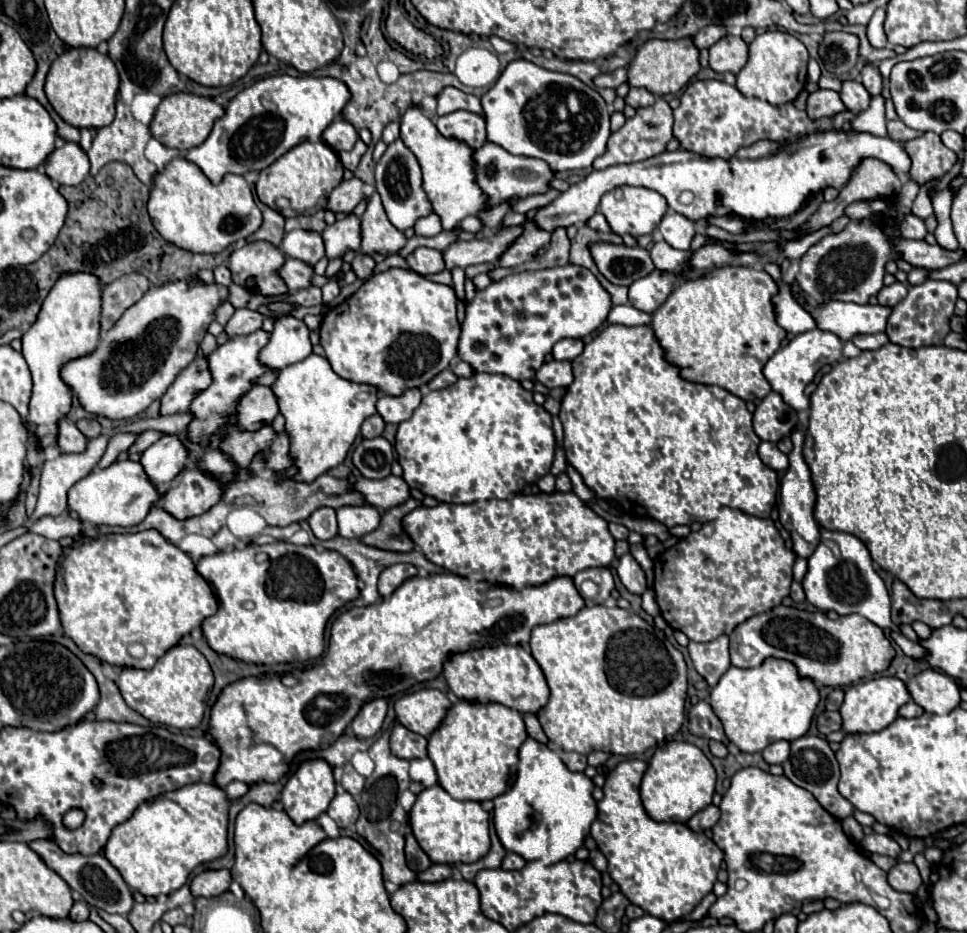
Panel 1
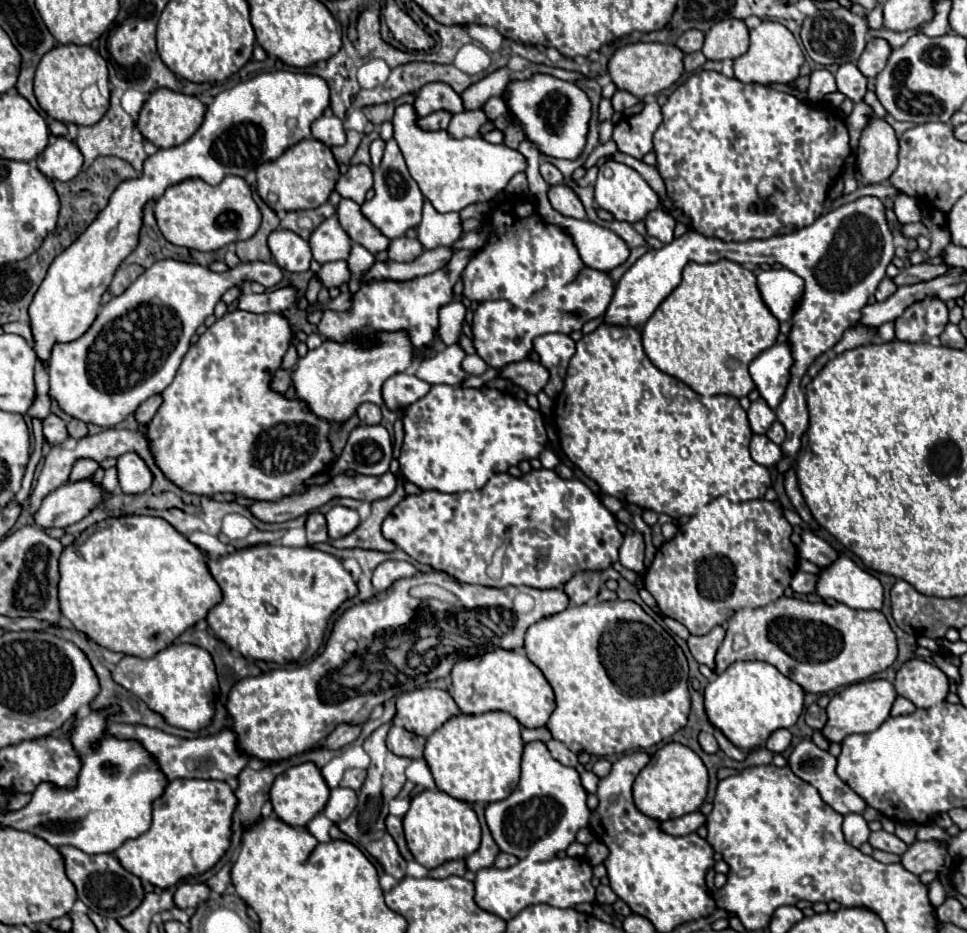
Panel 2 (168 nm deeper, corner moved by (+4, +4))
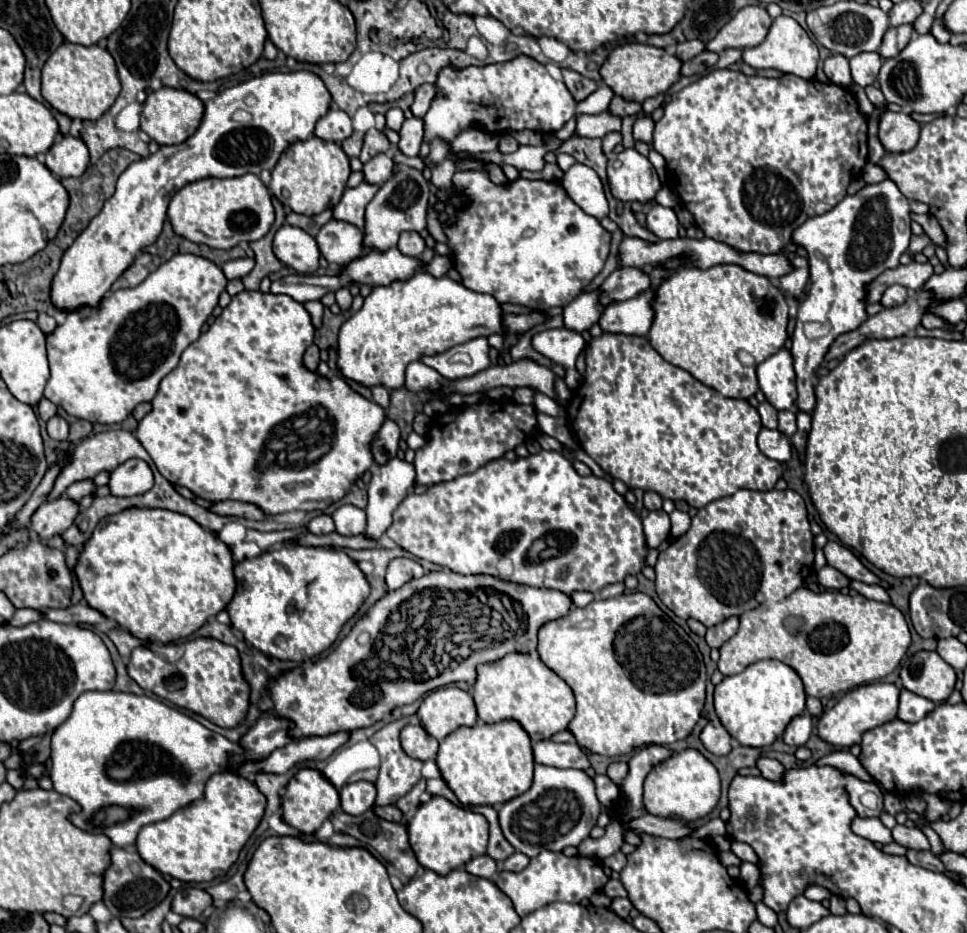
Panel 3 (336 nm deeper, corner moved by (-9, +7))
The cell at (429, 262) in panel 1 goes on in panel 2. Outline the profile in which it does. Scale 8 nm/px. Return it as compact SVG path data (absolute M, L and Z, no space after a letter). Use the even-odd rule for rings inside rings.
M396 237L390 241L388 245L388 257L392 261L414 261L420 253L422 253L422 245L418 239L410 239L410 237Z

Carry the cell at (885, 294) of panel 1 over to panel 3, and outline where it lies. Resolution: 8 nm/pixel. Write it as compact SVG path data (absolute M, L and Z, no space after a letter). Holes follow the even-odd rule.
M893 284L893 286L889 286L885 290L885 294L881 298L881 304L885 308L891 308L891 306L897 306L897 304L903 304L905 298L907 298L907 288L903 288L899 284Z

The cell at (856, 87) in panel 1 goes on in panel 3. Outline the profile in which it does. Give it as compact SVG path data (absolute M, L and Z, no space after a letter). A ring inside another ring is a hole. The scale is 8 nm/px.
M861 52L861 54L853 56L849 62L851 62L853 82L861 88L867 88L877 80L877 74L883 64L883 60L877 52Z

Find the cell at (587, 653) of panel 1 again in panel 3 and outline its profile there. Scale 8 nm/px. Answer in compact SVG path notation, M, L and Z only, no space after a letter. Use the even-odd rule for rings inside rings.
M643 592L621 594L621 596L615 596L615 598L609 598L609 600L593 600L585 608L575 608L573 606L567 616L541 626L541 630L539 630L539 656L541 656L543 664L547 664L557 676L561 676L571 686L571 690L575 694L575 700L577 700L577 712L575 712L575 718L569 722L569 732L577 738L579 746L583 746L583 748L587 748L589 752L595 752L595 754L623 756L623 754L629 754L629 752L633 752L635 748L641 748L641 746L649 746L649 744L661 744L663 746L663 744L671 744L671 742L677 742L681 738L687 738L691 734L691 730L695 728L695 724L701 716L703 704L705 704L705 680L707 680L707 676L705 676L705 666L703 666L701 652L699 652L697 644L665 612L663 612L663 624L661 624L661 608L653 602L653 598L649 598ZM661 632L663 632L663 636L661 636ZM659 676L663 676L663 680L665 678L667 680L657 684Z

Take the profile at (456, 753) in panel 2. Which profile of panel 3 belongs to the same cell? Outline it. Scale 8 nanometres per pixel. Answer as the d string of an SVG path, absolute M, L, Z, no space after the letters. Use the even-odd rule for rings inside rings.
M479 720L475 726L461 726L441 740L437 754L441 776L463 806L503 804L523 794L533 782L533 764L531 738L517 720L501 720L495 724Z

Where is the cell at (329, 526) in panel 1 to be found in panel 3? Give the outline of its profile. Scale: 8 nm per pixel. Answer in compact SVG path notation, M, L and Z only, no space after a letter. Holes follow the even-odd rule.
M321 514L321 516L315 516L307 528L311 534L331 534L335 530L335 522L331 516Z

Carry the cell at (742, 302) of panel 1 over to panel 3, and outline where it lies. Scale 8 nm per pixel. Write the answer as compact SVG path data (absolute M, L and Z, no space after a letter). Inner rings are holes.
M717 264L717 266L711 266L711 268L697 268L697 266L683 266L681 270L677 270L671 278L667 278L665 282L661 282L661 286L657 288L657 296L655 296L655 302L653 302L653 308L655 308L655 318L653 318L653 326L651 326L651 332L649 332L649 340L651 340L651 346L673 366L679 366L683 370L687 370L691 376L695 376L699 382L703 382L705 386L717 390L719 394L727 396L727 398L749 398L753 396L757 390L759 390L759 380L757 380L757 366L769 358L771 354L775 354L777 350L783 348L785 344L785 338L787 338L787 300L783 296L783 292L775 286L775 282L771 282L769 278L765 276L759 276L755 272L749 272L737 264Z

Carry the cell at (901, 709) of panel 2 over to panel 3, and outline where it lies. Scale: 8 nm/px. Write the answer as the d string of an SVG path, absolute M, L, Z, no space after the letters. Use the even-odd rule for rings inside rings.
M901 688L901 696L899 696L899 714L897 718L905 720L905 722L917 722L921 720L925 714L929 714L935 708L935 704L923 696L917 696L905 688Z

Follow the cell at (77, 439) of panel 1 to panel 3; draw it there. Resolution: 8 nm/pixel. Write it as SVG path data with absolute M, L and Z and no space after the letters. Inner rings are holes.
M53 416L47 422L47 434L53 440L67 440L67 436L69 436L69 422L65 418L61 418L61 416Z

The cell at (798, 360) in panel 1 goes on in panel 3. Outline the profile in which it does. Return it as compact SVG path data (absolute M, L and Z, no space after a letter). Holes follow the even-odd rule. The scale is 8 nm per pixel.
M781 348L777 354L763 360L757 366L757 378L765 398L777 410L791 410L795 406L797 390L793 376L793 356L787 348Z

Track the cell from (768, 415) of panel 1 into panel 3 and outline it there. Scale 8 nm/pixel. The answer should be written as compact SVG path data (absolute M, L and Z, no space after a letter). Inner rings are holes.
M761 402L757 406L757 410L761 414L761 420L763 420L765 428L777 428L777 410L769 402Z

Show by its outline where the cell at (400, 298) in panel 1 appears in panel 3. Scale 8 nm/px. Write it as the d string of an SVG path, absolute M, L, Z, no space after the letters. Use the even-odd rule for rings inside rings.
M435 256L425 270L427 270L431 276L435 276L435 278L443 278L443 276L447 276L447 272L449 272L451 268L453 268L453 258L451 258L451 256Z

